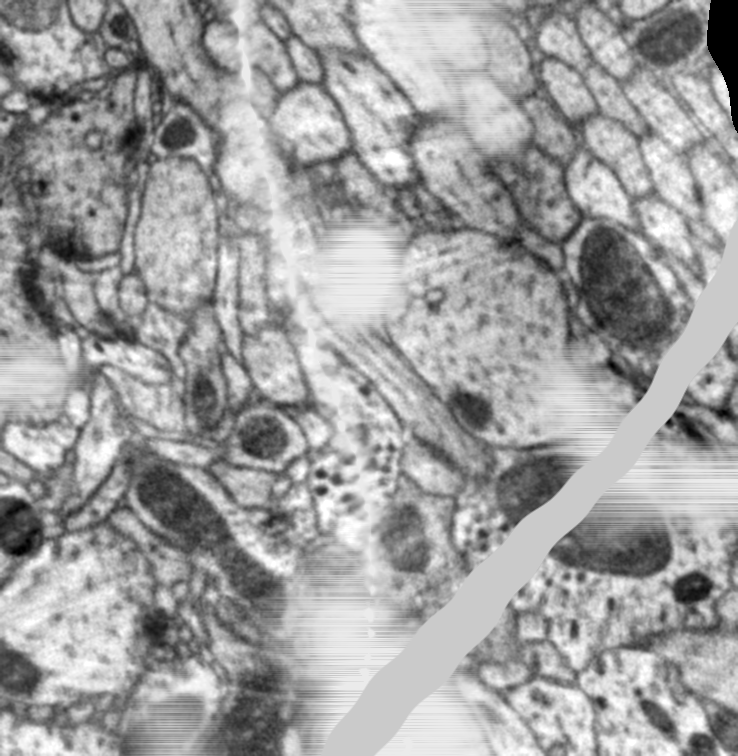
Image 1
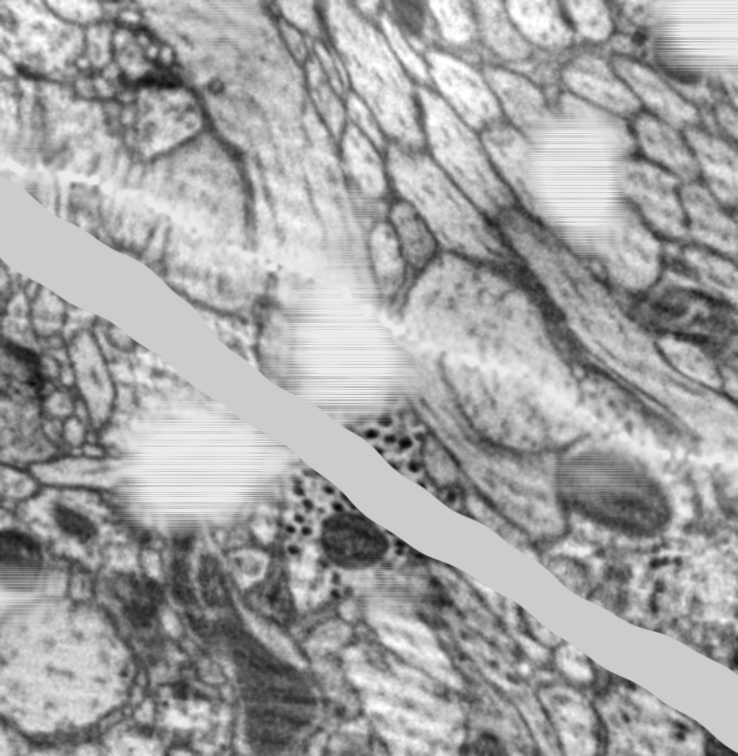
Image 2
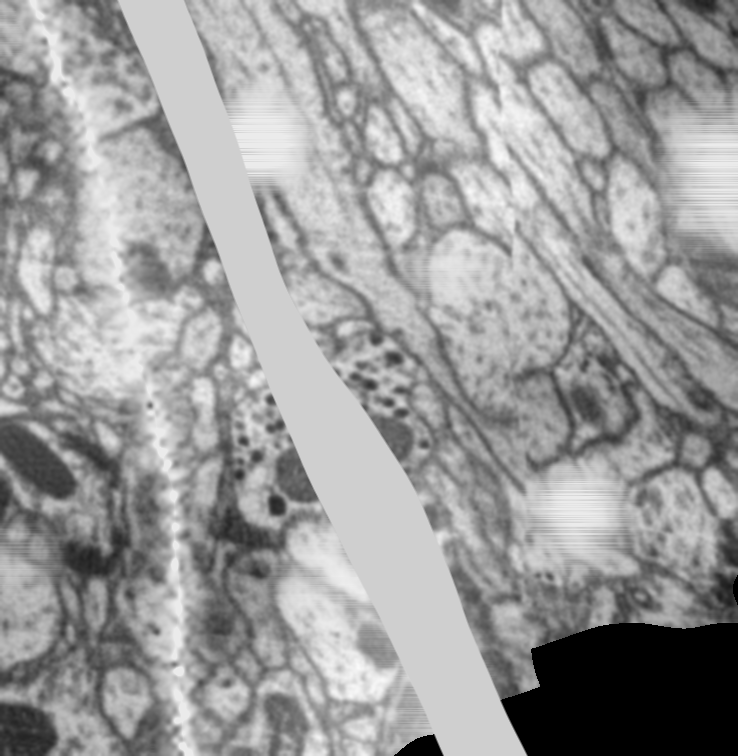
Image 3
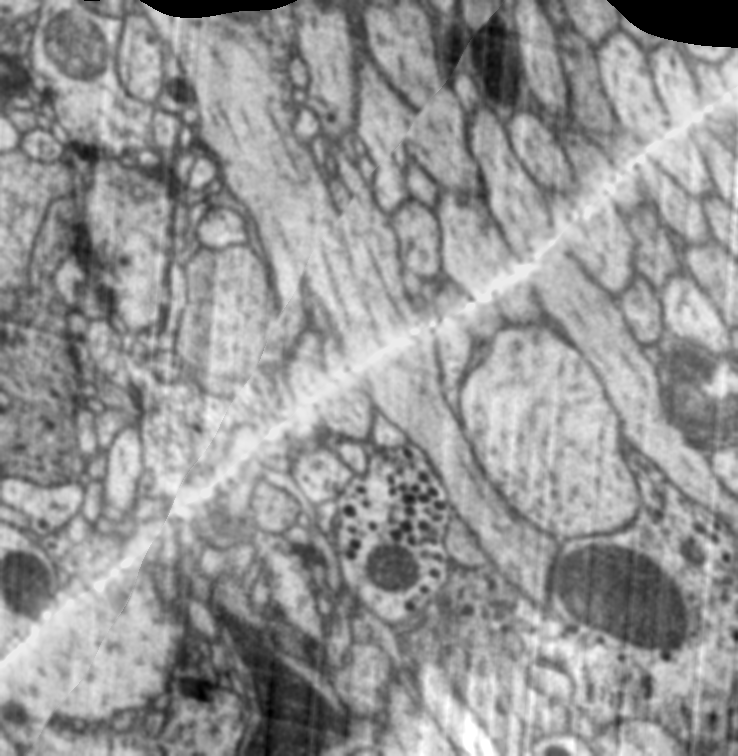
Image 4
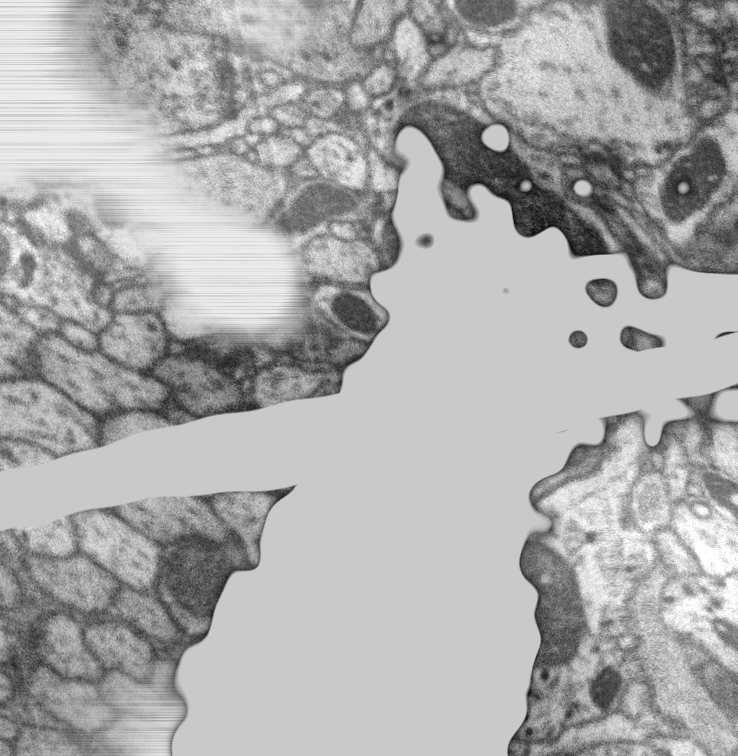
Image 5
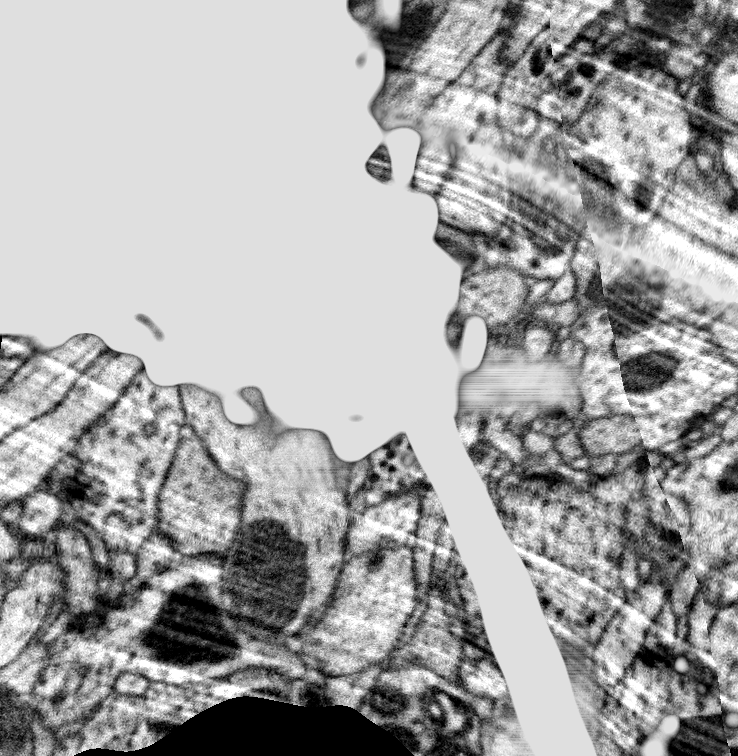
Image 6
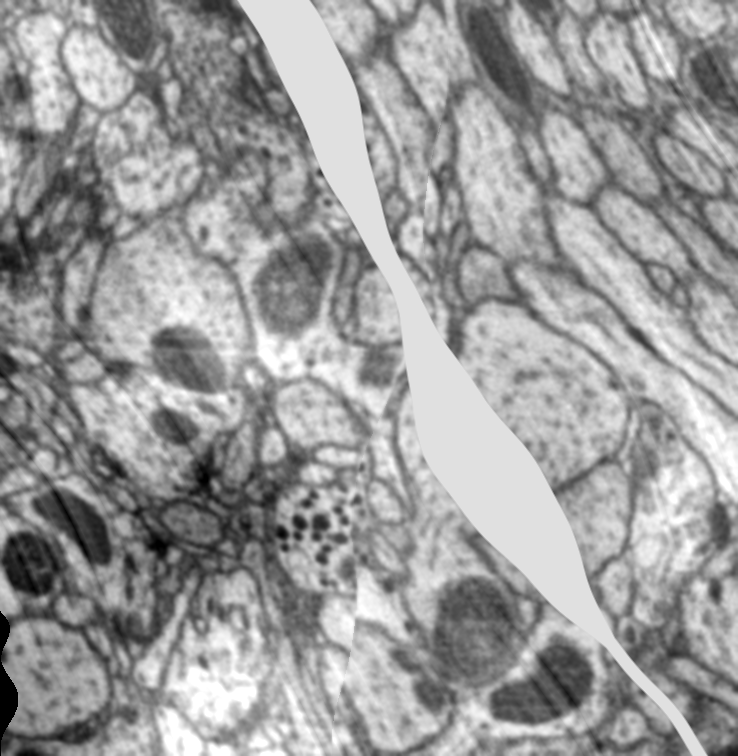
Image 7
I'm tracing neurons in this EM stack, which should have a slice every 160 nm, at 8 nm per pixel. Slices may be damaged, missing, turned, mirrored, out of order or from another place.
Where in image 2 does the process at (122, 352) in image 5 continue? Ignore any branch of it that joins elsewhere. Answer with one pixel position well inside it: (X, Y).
(367, 167)

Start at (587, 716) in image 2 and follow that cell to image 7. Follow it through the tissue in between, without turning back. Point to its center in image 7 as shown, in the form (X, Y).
(629, 727)

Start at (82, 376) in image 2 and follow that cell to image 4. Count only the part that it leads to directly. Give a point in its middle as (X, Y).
(125, 456)

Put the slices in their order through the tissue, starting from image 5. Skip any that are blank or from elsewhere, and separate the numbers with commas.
5, 1, 4, 2, 3, 7, 6

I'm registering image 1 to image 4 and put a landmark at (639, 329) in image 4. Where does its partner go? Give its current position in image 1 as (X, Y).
(558, 234)

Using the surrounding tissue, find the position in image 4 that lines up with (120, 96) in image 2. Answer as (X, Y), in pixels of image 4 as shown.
(172, 193)

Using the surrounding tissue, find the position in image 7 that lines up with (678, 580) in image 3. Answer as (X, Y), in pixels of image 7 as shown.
(709, 676)

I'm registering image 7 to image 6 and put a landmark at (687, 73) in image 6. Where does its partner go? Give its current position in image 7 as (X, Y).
(184, 134)

